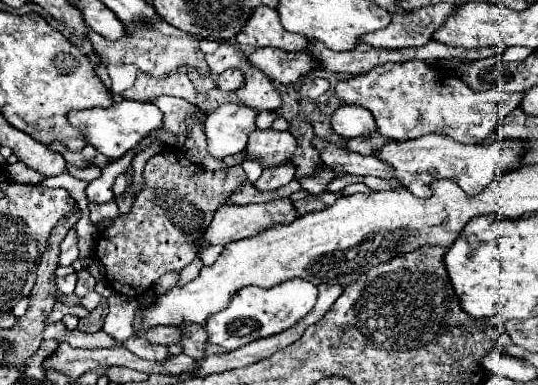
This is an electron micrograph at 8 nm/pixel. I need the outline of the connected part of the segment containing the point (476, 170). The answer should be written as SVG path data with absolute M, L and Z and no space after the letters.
M432 133L416 141L390 141L384 147L376 149L374 155L394 169L394 177L402 187L406 187L416 197L428 199L430 195L426 195L426 187L438 179L452 179L462 187L466 195L478 195L500 175L500 169L504 165L510 167L516 163L516 153L520 153L520 145L516 145L514 141L502 141L494 145L462 145L448 137Z

